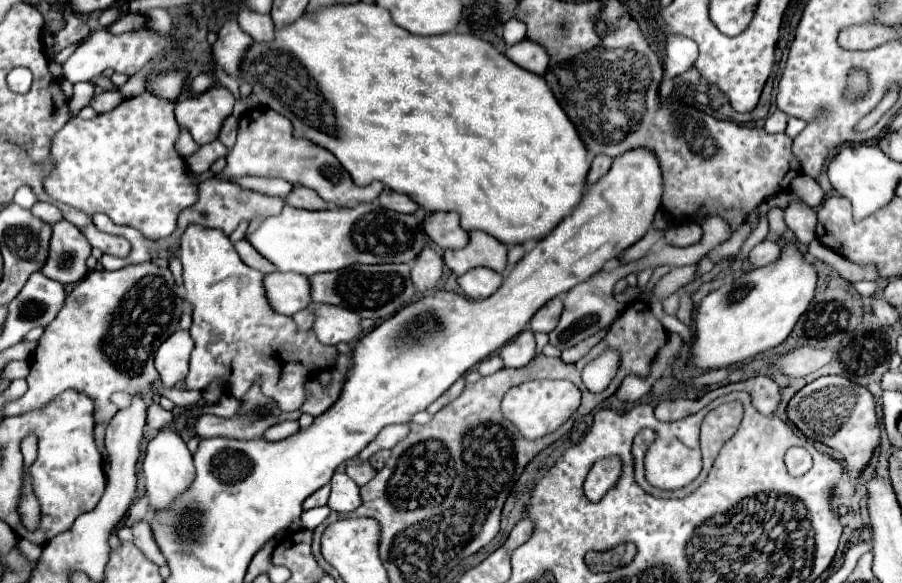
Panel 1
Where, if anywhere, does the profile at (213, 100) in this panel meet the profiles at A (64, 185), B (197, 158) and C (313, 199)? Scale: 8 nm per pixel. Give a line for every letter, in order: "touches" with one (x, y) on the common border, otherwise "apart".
A: touches (175, 117)
B: touches (207, 143)
C: apart

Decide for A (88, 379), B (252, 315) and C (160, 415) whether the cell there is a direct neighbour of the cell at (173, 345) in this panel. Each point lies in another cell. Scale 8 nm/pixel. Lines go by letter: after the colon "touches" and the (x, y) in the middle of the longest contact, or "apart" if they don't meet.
A: touches (157, 350)
B: touches (190, 355)
C: apart

